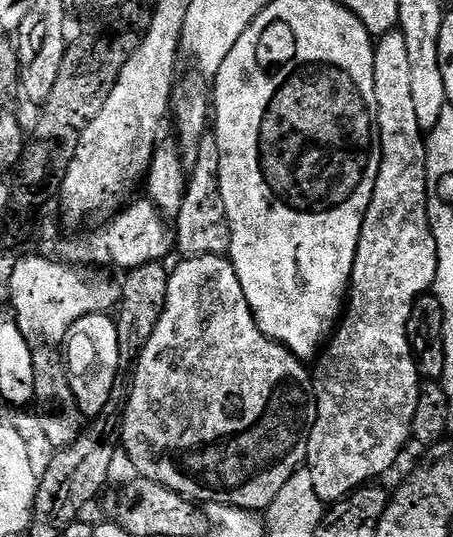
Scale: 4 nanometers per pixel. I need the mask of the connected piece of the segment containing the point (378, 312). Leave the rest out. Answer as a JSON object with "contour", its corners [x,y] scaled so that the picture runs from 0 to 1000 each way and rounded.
{"contour":[[[870,58],[852,61],[830,78],[828,84],[828,184],[832,186],[832,227],[837,229],[837,244],[841,246],[841,309],[837,311],[837,326],[832,328],[832,339],[828,341],[828,356],[823,358],[823,369],[819,378],[810,385],[810,400],[801,408],[801,423],[797,425],[797,443],[792,445],[792,460],[784,467],[784,490],[779,492],[779,520],[770,533],[770,544],[766,547],[766,574],[759,577],[759,596],[746,603],[731,633],[715,644],[713,655],[706,659],[704,670],[695,680],[695,745],[700,750],[700,777],[691,784],[691,801],[682,812],[682,847],[678,853],[678,872],[687,877],[687,892],[695,899],[695,922],[704,922],[704,929],[713,937],[742,937],[746,933],[759,933],[764,926],[784,911],[799,909],[826,892],[841,892],[850,879],[865,870],[876,858],[876,849],[894,836],[894,827],[905,827],[907,808],[912,804],[912,782],[916,780],[916,762],[921,758],[921,745],[929,734],[929,719],[934,715],[934,704],[921,691],[921,669],[912,661],[912,644],[903,633],[903,596],[907,594],[907,579],[916,572],[916,564],[938,547],[945,547],[949,540],[965,529],[965,454],[960,453],[960,438],[956,436],[956,425],[947,413],[947,335],[943,333],[943,255],[925,233],[925,220],[916,214],[916,184],[909,182],[907,162],[907,108],[898,97],[898,73],[885,60]]]}

